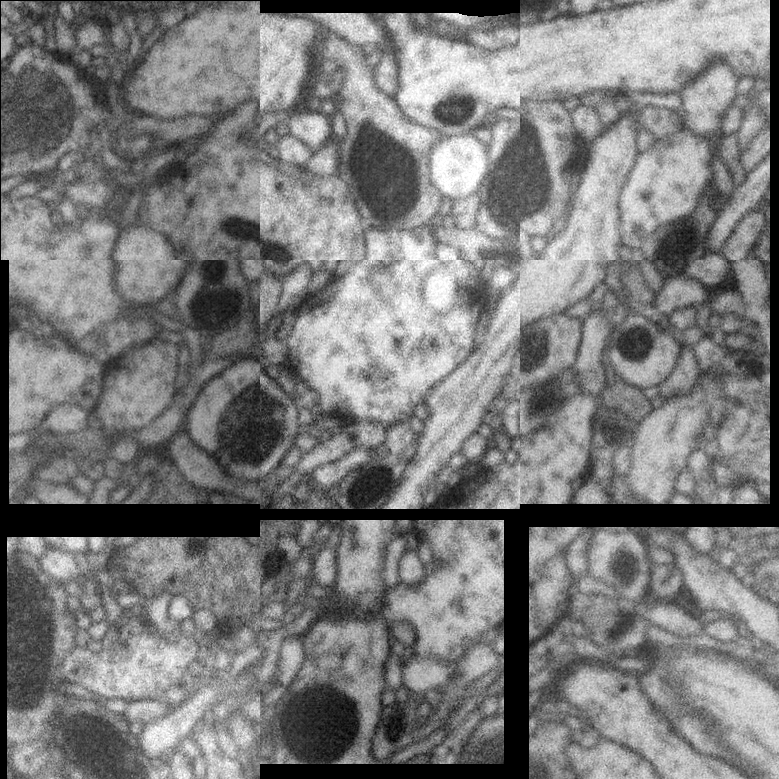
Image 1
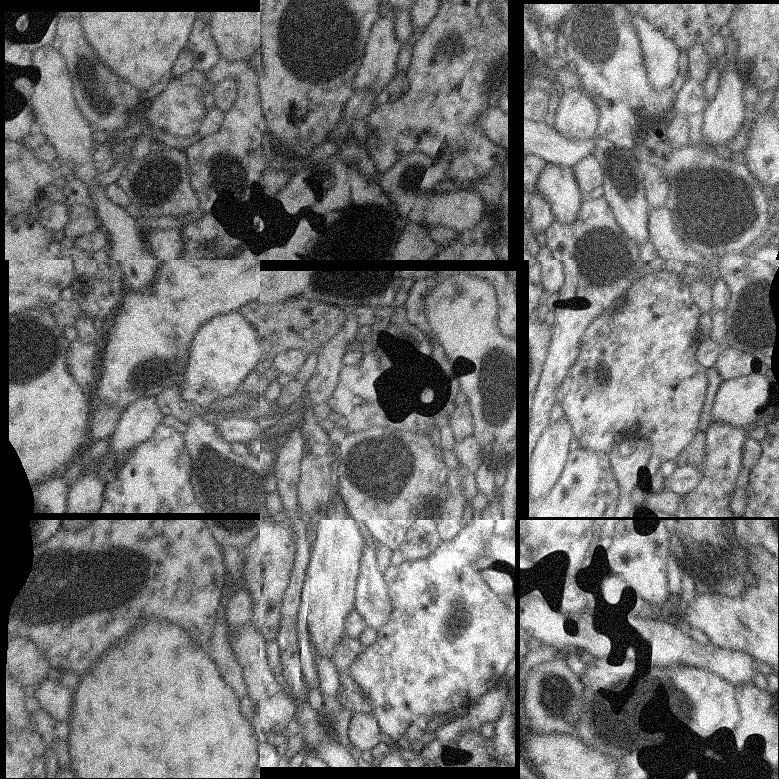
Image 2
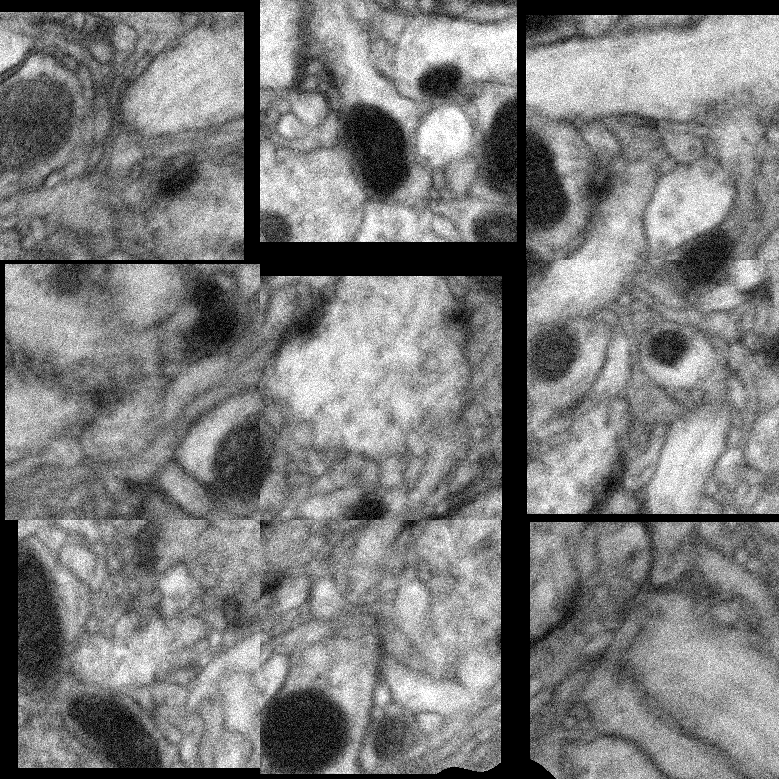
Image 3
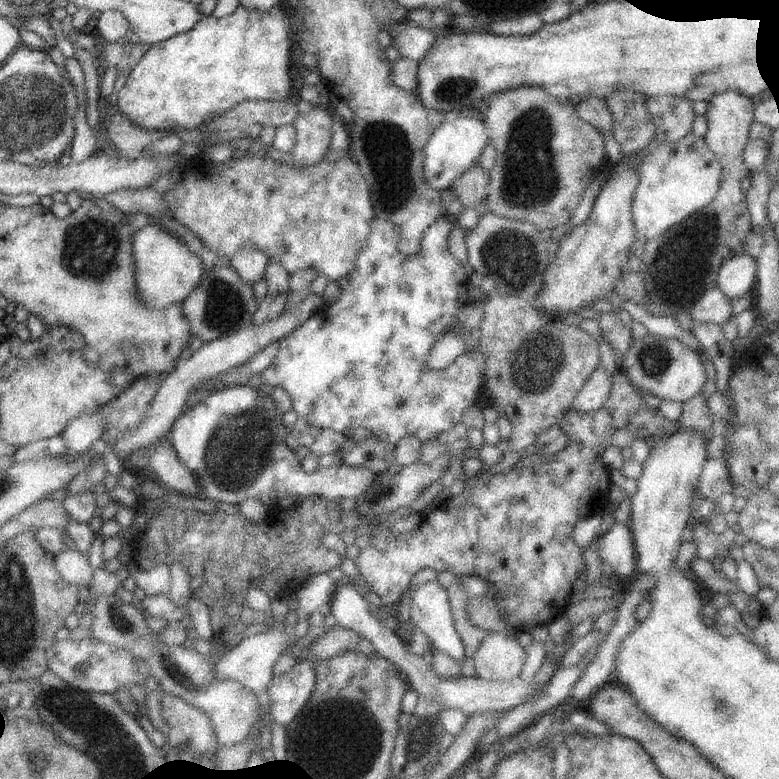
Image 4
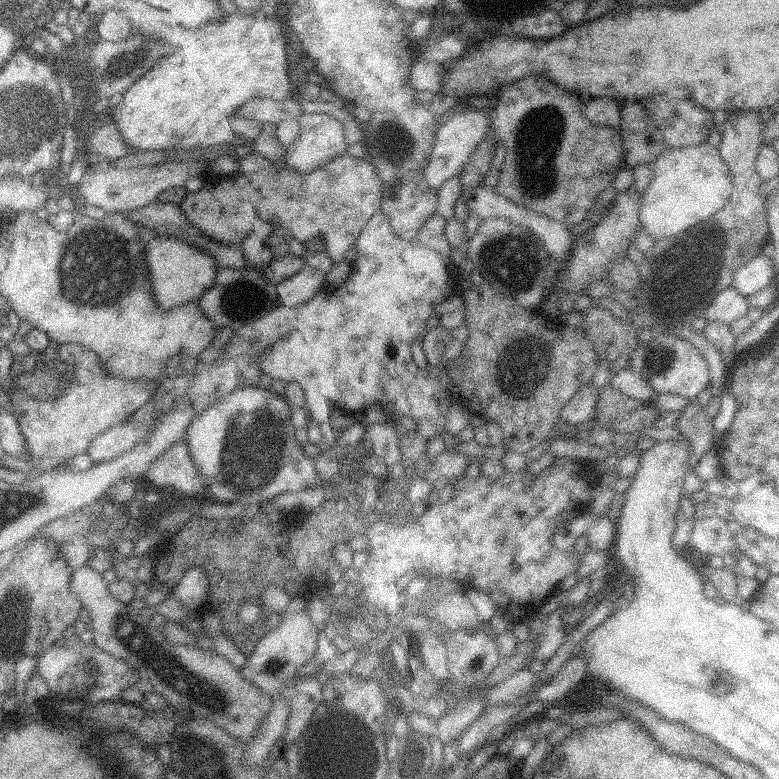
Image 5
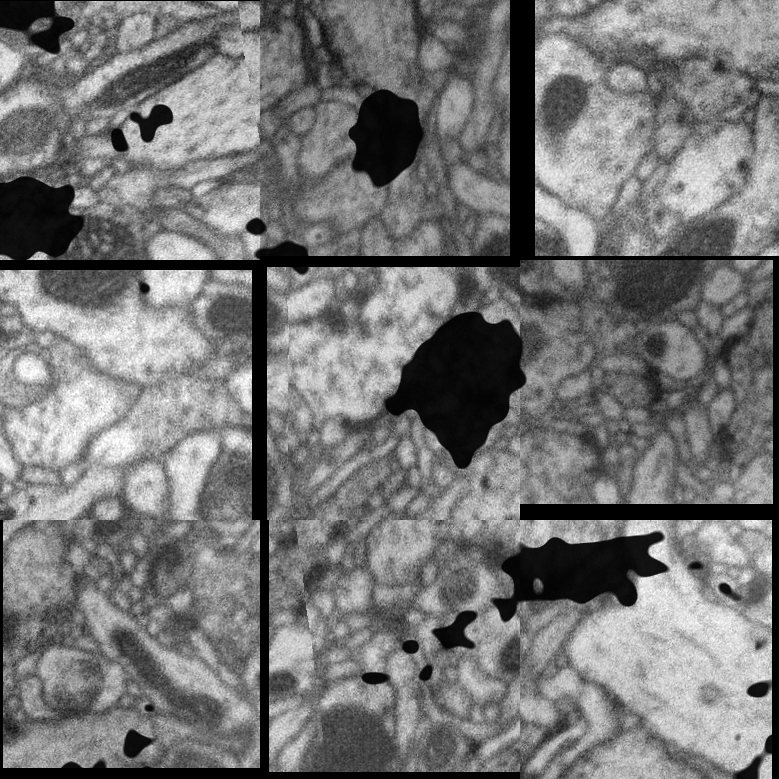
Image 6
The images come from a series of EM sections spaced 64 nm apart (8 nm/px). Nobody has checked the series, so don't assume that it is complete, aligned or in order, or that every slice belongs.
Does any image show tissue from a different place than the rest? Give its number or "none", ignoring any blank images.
2

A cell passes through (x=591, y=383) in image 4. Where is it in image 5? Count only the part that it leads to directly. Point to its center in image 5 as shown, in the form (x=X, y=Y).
(x=582, y=410)

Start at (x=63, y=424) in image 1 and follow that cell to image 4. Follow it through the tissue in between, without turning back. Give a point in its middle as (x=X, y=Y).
(x=83, y=432)

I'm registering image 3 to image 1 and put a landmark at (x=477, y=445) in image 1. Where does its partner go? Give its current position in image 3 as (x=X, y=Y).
(x=463, y=472)

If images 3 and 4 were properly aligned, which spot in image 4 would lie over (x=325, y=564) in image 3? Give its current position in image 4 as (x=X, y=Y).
(x=341, y=564)

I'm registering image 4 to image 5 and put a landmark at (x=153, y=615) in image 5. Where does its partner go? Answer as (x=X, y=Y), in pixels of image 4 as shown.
(x=147, y=608)

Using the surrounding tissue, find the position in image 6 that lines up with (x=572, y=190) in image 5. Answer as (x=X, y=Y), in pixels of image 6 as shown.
(x=591, y=171)

